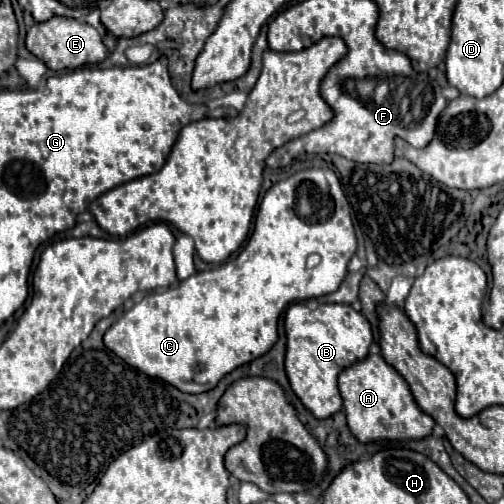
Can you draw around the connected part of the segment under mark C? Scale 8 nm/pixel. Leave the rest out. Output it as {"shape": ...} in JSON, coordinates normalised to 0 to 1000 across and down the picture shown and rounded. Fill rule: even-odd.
{"shape":[[[611,333],[544,365],[520,393],[504,460],[484,496],[425,536],[389,540],[353,567],[290,583],[242,631],[214,651],[206,683],[250,722],[294,746],[317,750],[361,778],[401,782],[421,774],[448,742],[528,702],[552,675],[552,631],[579,599],[667,579],[687,548],[694,512],[706,504],[706,464],[694,405],[671,349],[651,333]],[[385,758],[405,766],[357,766]]]}

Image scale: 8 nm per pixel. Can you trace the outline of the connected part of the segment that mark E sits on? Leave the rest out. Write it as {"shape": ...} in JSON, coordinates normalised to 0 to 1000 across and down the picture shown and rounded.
{"shape":[[[99,36],[91,44],[67,48],[52,67],[52,95],[99,139],[147,139],[171,127],[194,127],[214,107],[202,87],[202,71],[190,63],[190,56],[139,36]]]}

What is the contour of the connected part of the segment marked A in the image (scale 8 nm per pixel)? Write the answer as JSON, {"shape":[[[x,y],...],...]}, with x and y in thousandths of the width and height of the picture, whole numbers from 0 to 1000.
{"shape":[[[734,702],[726,714],[679,734],[671,766],[683,790],[690,849],[714,877],[841,873],[857,861],[865,837],[829,810],[806,754],[754,702]]]}

